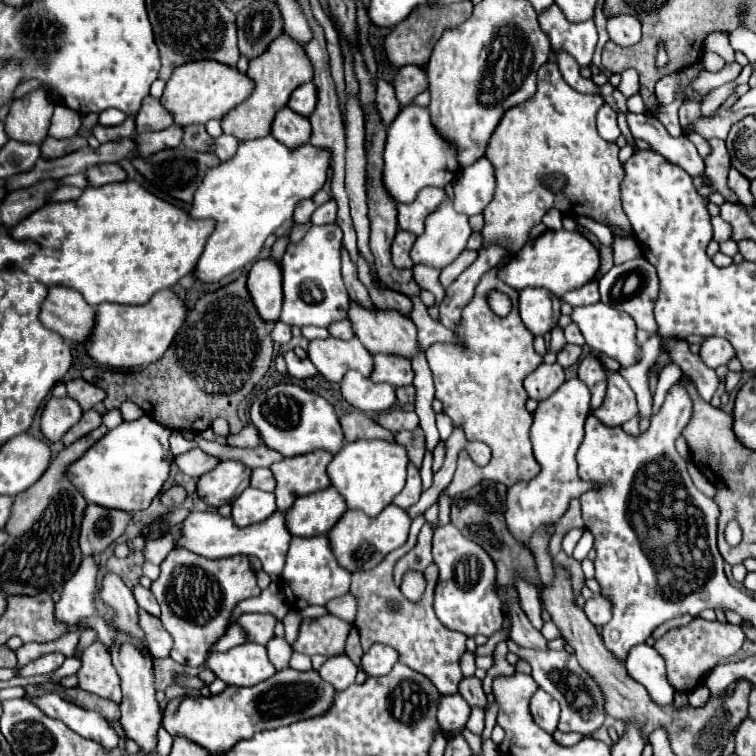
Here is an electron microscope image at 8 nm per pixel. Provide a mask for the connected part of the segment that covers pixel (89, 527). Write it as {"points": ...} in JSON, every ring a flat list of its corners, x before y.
{"points":[[88,505,80,531,82,555,98,555,108,549,130,523,132,515,118,509,106,509,100,505]]}

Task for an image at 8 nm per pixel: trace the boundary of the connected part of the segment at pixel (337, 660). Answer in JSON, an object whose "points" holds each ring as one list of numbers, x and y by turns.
{"points":[[338,655,338,657,330,657,320,667,318,673,324,681,330,681,336,691,342,691,342,689,346,689,354,683,354,677,356,677,358,669,346,655]]}

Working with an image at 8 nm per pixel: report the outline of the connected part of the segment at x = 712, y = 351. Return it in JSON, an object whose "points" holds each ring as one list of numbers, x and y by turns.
{"points":[[708,337,700,345,700,359,710,369,716,369,720,365,728,365,728,361,732,357,736,357,736,351,730,345,730,341,726,341,724,337]]}

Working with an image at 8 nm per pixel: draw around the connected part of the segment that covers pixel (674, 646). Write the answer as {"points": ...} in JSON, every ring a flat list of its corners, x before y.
{"points":[[696,617,684,627,670,629,664,637,660,637,654,643,654,649,666,661,670,685,674,689,690,693,694,687,698,687,704,681,704,677,716,667,716,663,720,659,734,655,742,647,744,639,746,637,742,633,742,627,738,627,738,625,730,625,730,623,724,625,724,623,718,623,718,621,706,621,702,617]]}

